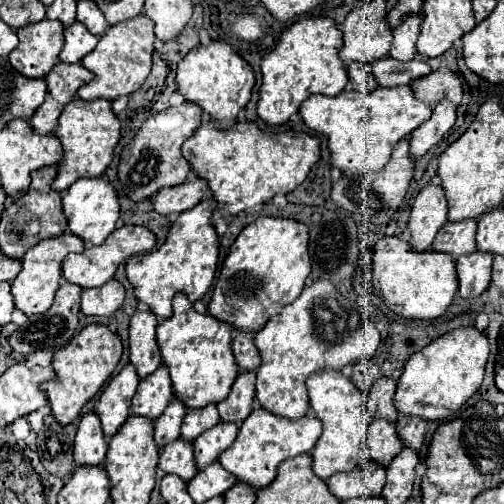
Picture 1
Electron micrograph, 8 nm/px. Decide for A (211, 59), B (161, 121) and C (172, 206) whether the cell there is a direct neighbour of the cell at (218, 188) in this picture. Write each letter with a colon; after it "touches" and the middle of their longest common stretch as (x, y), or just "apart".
A: touches (222, 126)
B: touches (182, 150)
C: touches (204, 179)

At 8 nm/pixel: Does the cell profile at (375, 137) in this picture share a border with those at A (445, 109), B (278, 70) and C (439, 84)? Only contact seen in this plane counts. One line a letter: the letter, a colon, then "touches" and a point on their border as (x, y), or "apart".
A: touches (422, 122)
B: touches (318, 93)
C: touches (418, 96)

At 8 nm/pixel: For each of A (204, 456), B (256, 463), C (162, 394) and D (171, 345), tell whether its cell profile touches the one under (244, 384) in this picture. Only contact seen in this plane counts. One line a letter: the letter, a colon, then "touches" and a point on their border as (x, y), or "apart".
A: touches (230, 421)
B: touches (247, 415)
C: apart
D: touches (230, 388)

